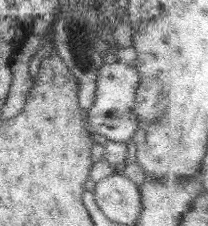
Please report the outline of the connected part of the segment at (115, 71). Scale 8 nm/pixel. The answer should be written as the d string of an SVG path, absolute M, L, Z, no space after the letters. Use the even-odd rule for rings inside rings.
M124 61L115 62L114 64L103 64L98 69L97 85L95 90L95 99L92 108L87 112L89 121L88 129L94 134L101 134L106 140L112 142L126 143L133 140L134 133L137 129L137 120L139 119L134 112L134 101L140 75L135 71L132 64Z

